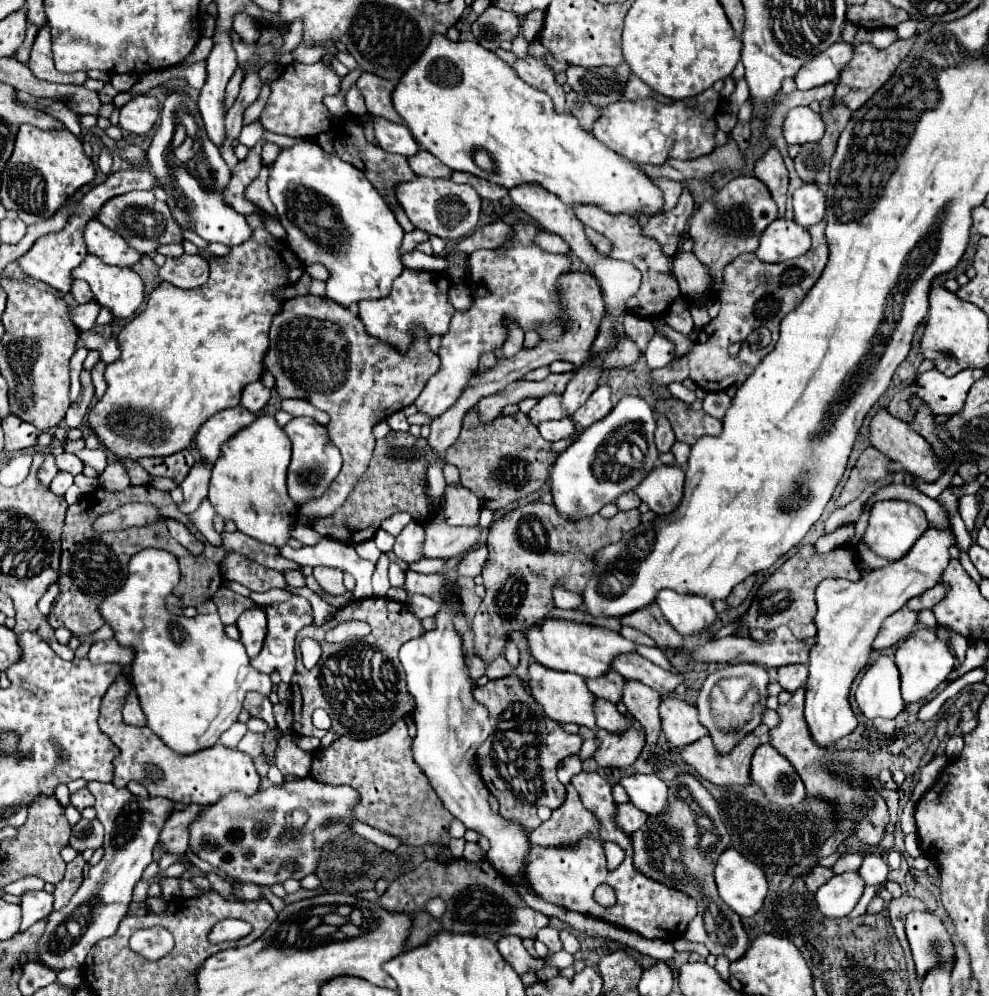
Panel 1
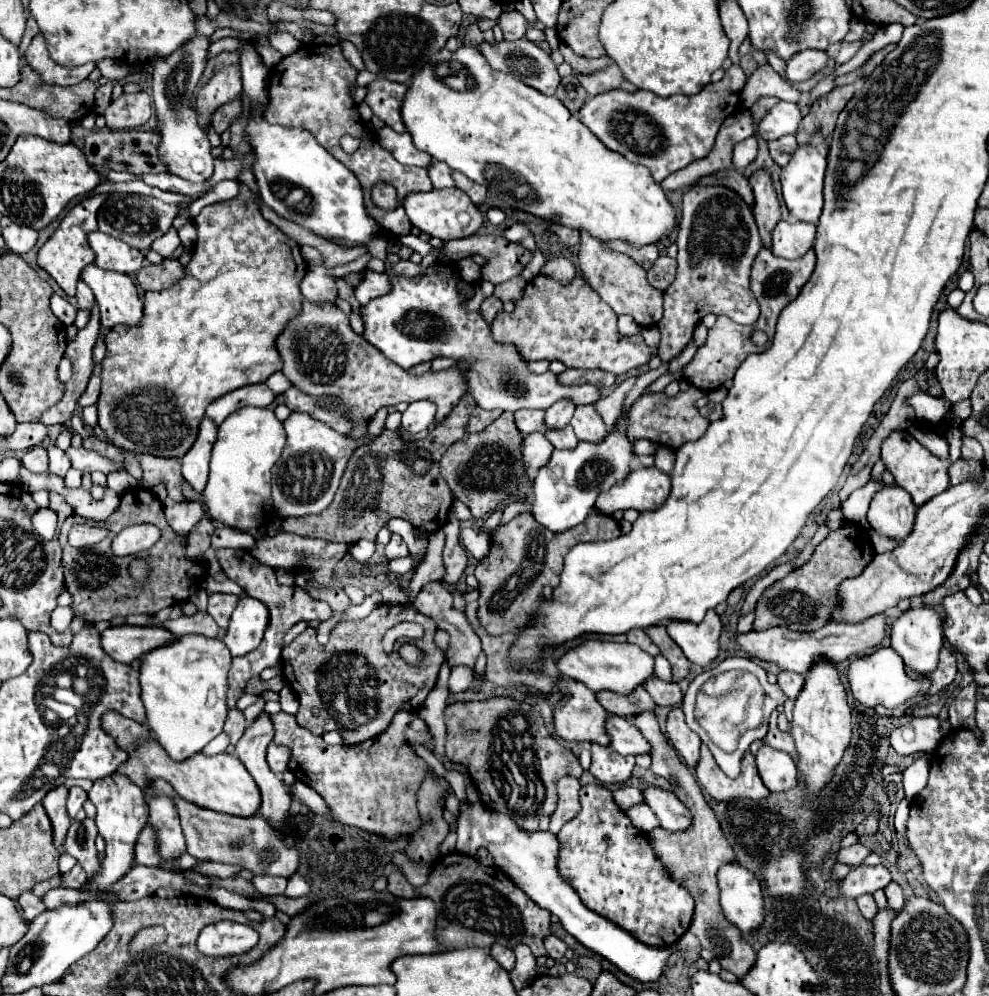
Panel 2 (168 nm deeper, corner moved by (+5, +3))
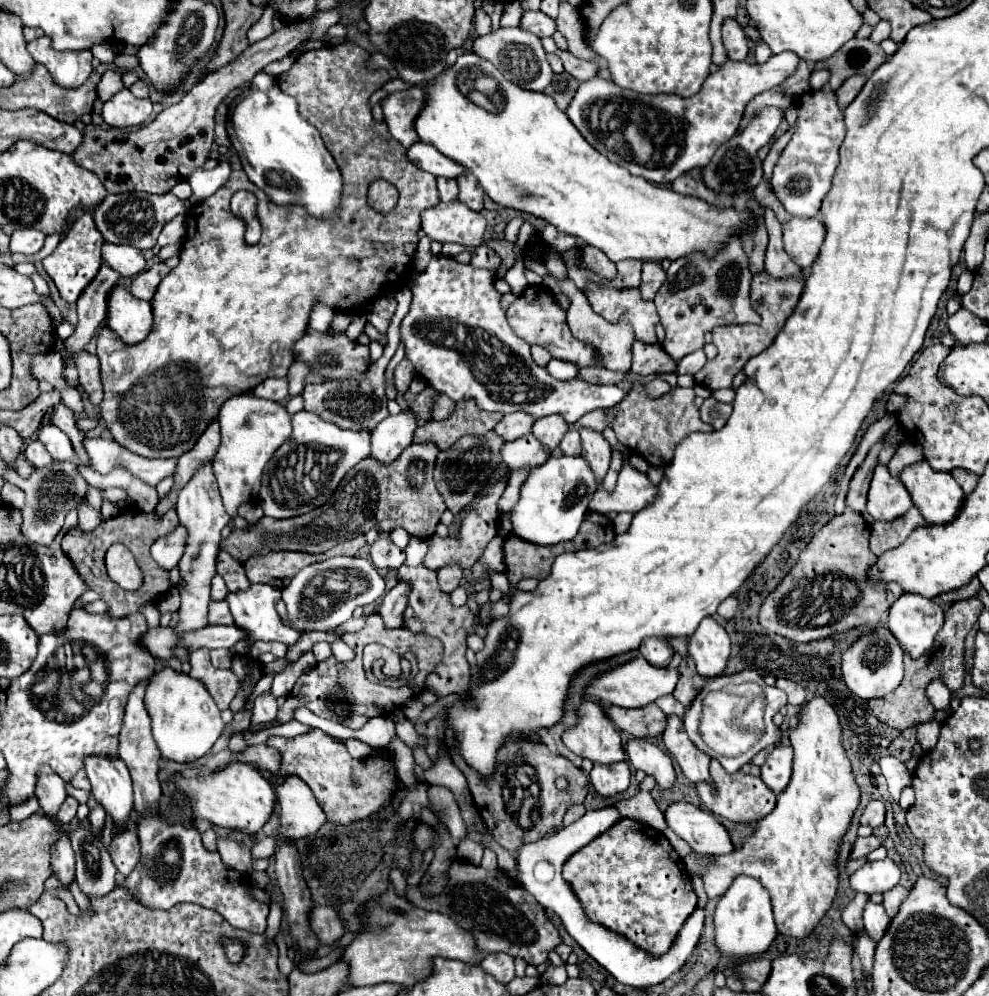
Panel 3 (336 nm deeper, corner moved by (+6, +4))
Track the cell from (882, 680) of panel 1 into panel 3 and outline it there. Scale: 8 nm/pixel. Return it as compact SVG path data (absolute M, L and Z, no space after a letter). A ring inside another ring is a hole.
M876 627L874 633L858 637L844 653L842 653L842 677L846 687L856 693L860 699L874 699L884 697L886 693L894 691L902 677L904 677L904 663L902 663L902 649L888 627Z

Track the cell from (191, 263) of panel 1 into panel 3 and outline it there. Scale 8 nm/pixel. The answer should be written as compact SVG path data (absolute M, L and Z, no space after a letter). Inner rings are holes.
M156 263L152 265L148 271L140 273L138 277L132 279L128 291L136 297L136 299L142 299L142 301L152 301L154 293L156 293L156 287L160 285L160 281L170 273L170 269L164 265L164 263Z

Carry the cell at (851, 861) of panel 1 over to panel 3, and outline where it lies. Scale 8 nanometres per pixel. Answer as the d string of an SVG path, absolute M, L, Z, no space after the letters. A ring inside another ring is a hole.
M870 835L870 837L858 837L858 839L856 839L856 843L854 843L854 849L852 849L850 859L866 857L870 851L878 849L880 845L882 845L882 841L880 841L876 835Z

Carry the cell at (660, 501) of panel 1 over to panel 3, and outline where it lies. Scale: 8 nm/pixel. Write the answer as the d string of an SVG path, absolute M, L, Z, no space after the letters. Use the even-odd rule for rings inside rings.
M622 465L614 493L598 489L590 499L590 509L596 513L610 513L610 511L638 513L640 509L644 509L654 501L656 491L658 491L656 485L652 485L644 473L640 473L632 465Z

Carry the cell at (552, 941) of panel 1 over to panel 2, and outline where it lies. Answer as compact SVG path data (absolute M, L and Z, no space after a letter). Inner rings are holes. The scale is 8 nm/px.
M549 934L545 940L545 948L547 948L547 954L553 958L553 960L561 960L565 956L565 950L567 950L567 944L563 940L559 940L557 936Z

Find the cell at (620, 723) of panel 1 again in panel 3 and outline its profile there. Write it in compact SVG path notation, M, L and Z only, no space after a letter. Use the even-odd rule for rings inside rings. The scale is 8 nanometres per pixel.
M632 739L626 743L626 755L634 769L644 771L656 779L660 789L672 789L676 783L676 773L672 759L658 745L648 739Z

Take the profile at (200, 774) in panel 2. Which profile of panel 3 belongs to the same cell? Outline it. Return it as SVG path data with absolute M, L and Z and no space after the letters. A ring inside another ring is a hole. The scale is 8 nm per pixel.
M234 763L194 779L182 779L180 775L176 775L174 781L176 787L190 797L194 813L198 813L198 819L210 821L216 829L240 831L252 839L256 839L258 831L268 823L278 803L274 785L252 765Z

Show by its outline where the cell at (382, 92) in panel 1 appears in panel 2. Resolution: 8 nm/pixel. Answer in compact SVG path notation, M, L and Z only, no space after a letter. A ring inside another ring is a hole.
M377 78L367 84L365 104L373 110L377 118L381 118L395 132L405 132L405 124L399 116L399 106L405 90L407 90L407 84L387 82L385 78Z

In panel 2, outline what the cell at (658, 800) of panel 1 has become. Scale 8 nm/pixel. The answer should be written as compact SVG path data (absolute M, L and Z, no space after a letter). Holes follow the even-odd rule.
M649 786L641 790L641 794L665 830L671 830L671 832L685 830L691 824L689 810L675 798L673 792L661 790L657 786Z

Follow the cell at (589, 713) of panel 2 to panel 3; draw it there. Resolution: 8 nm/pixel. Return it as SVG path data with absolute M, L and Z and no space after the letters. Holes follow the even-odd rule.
M584 701L580 707L580 725L566 731L562 741L564 745L592 763L610 765L626 759L620 731L614 729L612 721L604 715L600 705Z

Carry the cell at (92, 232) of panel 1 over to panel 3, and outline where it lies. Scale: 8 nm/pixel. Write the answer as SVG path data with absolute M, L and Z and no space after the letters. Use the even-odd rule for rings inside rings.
M106 245L102 247L102 259L122 277L134 277L146 269L146 259L142 251L130 247L130 245Z

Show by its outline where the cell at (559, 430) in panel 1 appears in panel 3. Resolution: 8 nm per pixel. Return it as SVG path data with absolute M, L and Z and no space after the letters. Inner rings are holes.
M568 431L566 437L562 439L560 443L560 449L566 453L566 455L572 455L572 457L578 457L582 455L582 443L580 443L580 435L576 431Z

